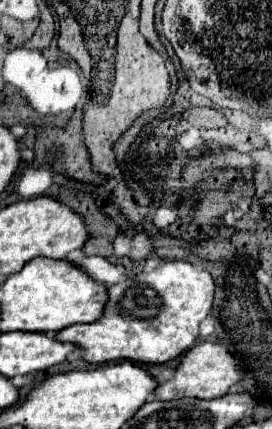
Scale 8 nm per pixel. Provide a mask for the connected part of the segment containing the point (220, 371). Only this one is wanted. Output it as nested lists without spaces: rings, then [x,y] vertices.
[[[206,341],[206,343],[196,343],[180,357],[172,377],[154,389],[154,399],[156,401],[172,401],[172,399],[182,399],[182,397],[216,399],[216,397],[222,397],[236,383],[238,383],[236,357],[230,355],[226,347],[222,347],[220,343]]]

